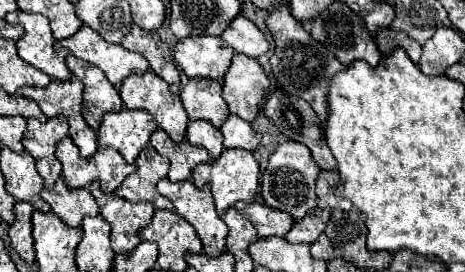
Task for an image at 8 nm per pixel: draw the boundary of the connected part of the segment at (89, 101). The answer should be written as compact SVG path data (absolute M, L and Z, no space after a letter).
M67 55L65 63L67 63L67 69L85 85L81 113L85 123L97 131L97 125L101 123L101 117L107 111L123 109L119 91L115 89L115 85L109 83L107 77L103 77L103 73L95 65L87 65L75 55Z

